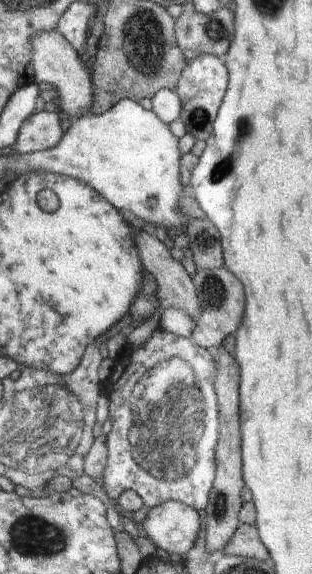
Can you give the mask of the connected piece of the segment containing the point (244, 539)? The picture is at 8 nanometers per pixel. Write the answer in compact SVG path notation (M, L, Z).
M238 524L238 528L223 548L223 555L238 555L241 557L267 558L267 550L261 544L256 526Z

